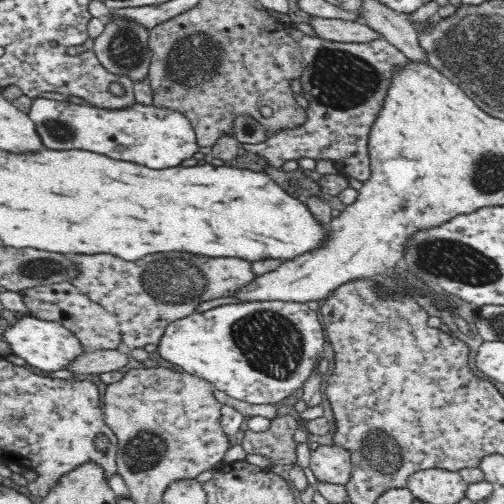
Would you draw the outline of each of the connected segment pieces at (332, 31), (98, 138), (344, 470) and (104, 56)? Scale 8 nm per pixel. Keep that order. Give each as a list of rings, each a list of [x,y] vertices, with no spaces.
[[[311,16],[308,24],[314,29],[316,37],[331,42],[364,43],[381,39],[378,32],[361,22]]]
[[[45,97],[33,100],[29,117],[36,127],[36,133],[41,139],[42,145],[50,150],[87,150],[98,154],[104,154],[110,158],[128,162],[136,162],[148,168],[172,168],[178,166],[186,158],[200,152],[195,130],[187,117],[180,110],[172,110],[164,106],[154,104],[142,104],[134,100],[130,106],[122,108],[102,108],[90,104],[74,104],[70,101],[58,101]]]
[[[320,444],[311,450],[309,467],[316,479],[334,484],[346,484],[354,470],[351,454],[337,444]]]
[[[111,14],[109,18],[104,18],[104,21],[106,24],[104,32],[92,44],[92,49],[102,66],[110,73],[128,77],[133,82],[145,80],[149,74],[152,58],[149,48],[149,30],[134,20],[114,17],[114,14]]]

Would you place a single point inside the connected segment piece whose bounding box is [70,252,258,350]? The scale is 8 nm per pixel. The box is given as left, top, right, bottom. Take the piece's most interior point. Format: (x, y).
(146, 295)

